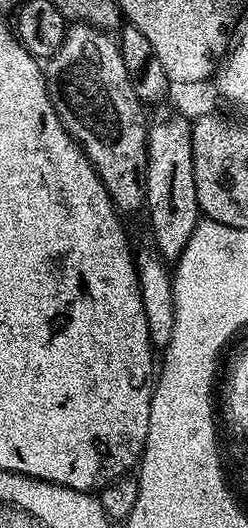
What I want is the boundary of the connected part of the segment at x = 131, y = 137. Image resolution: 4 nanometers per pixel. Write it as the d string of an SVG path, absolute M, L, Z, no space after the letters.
M70 22L65 28L65 36L59 45L59 49L56 53L49 56L43 70L45 72L45 84L49 86L49 96L53 102L55 113L59 117L59 121L65 126L69 136L80 145L81 150L85 152L86 157L91 161L91 165L97 171L97 176L103 181L103 185L111 197L113 206L121 213L137 210L140 212L145 206L145 174L147 173L147 141L145 140L145 132L147 130L147 115L141 112L143 104L137 98L135 89L131 89L131 77L127 77L127 68L123 66L123 57L121 56L121 48L118 40L112 34L95 29L86 23Z

